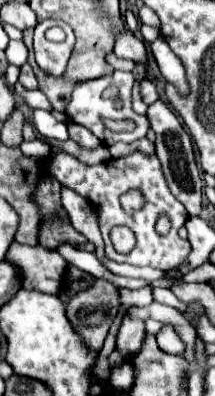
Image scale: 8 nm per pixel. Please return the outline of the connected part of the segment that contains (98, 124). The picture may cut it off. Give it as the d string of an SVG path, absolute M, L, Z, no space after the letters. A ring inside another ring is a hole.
M114 72L112 76L104 76L104 78L96 78L96 80L90 80L90 82L82 82L74 88L72 92L72 100L66 108L66 116L80 124L80 126L86 126L102 144L110 146L114 142L134 142L134 140L140 140L146 136L148 128L150 128L150 122L146 116L140 116L132 110L132 102L130 102L130 94L132 94L132 84L134 84L134 76L132 72ZM110 86L116 86L118 88L118 98L108 98L106 96L106 90ZM104 120L132 120L136 124L136 128L132 132L112 132L110 128L104 126Z

